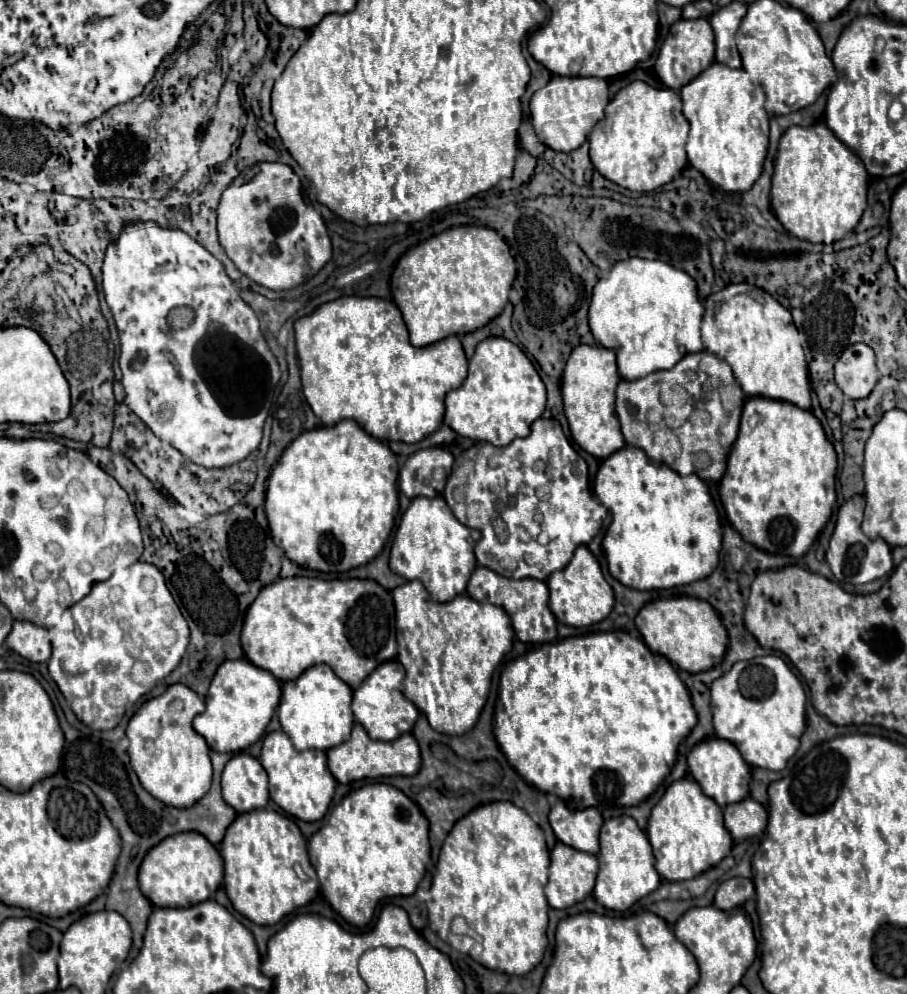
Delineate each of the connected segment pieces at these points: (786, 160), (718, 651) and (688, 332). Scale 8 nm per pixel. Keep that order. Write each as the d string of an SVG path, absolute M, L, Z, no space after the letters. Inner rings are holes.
M824 123L790 127L778 145L772 175L772 211L784 229L810 243L830 245L850 233L866 209L868 173Z
M668 597L644 605L636 615L636 627L648 649L666 657L676 669L702 673L716 667L726 653L728 633L710 603L694 597Z
M632 257L626 261L618 261L606 277L602 277L590 297L588 307L588 325L594 339L606 347L616 351L618 373L624 381L636 381L654 371L672 369L684 355L702 351L700 341L700 323L704 315L704 305L698 299L696 281L682 269L676 269L658 259L640 259Z

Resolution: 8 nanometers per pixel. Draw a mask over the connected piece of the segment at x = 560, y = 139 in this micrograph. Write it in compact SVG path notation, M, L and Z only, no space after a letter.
M552 77L550 83L538 89L530 99L532 125L538 139L554 151L570 153L578 149L588 133L604 117L604 107L608 105L609 82L598 77Z

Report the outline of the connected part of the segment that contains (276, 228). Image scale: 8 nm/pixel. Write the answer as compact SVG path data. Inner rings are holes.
M284 163L256 165L256 173L250 181L248 171L240 173L222 193L216 213L218 213L218 237L226 255L234 261L238 271L242 271L250 281L266 289L272 291L294 289L302 285L308 279L308 275L318 273L332 257L330 237L320 213L302 199L298 175Z

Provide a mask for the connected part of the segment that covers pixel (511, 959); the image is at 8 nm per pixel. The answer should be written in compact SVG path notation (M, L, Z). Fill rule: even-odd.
M506 803L484 805L482 809L474 809L474 813L468 813L466 817L462 817L462 821L458 821L458 825L454 825L450 837L444 841L440 859L438 859L438 863L436 863L432 887L430 887L428 897L426 897L430 927L440 935L442 941L446 941L446 943L452 945L454 949L458 949L458 951L470 955L474 961L478 961L478 963L480 963L482 967L486 967L486 969L500 971L500 973L506 973L506 975L526 975L526 973L530 973L530 971L542 961L544 951L546 951L546 945L548 945L548 939L546 939L546 927L548 927L548 901L546 901L546 895L544 895L544 887L546 887L546 881L548 881L548 865L550 865L550 857L548 857L544 833L542 833L542 829L540 829L530 817L526 817L526 813L522 813L522 809L518 809L518 807L514 807L514 805L506 805ZM454 917L464 917L466 923L468 923L468 927L480 937L480 943L470 943L470 937L468 937L468 943L466 943L466 937L464 937L464 935L452 933L450 925L452 925L452 919L454 919Z

